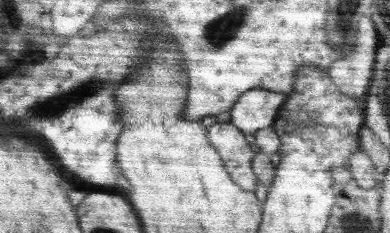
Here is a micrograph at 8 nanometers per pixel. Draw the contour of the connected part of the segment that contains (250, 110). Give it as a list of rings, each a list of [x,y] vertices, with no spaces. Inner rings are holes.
[[[253,89],[238,97],[237,103],[230,109],[230,122],[242,130],[243,134],[254,135],[274,124],[277,109],[285,99],[287,99],[285,92]]]

